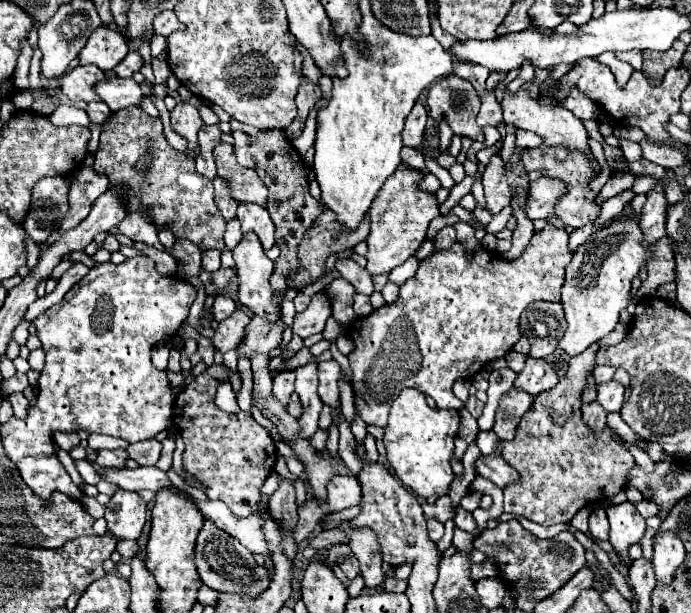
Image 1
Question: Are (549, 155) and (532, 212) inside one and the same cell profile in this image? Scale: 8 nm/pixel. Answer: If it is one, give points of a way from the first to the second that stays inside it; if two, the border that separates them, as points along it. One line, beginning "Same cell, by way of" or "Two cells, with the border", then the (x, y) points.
Two cells, with the border (543, 177), (562, 181), (567, 188), (566, 192), (556, 202), (553, 213)

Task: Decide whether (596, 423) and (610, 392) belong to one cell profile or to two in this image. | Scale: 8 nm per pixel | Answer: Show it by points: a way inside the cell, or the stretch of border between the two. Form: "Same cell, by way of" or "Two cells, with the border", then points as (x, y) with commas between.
Two cells, with the border (597, 401), (602, 405), (602, 408), (604, 408), (604, 410), (607, 413)

